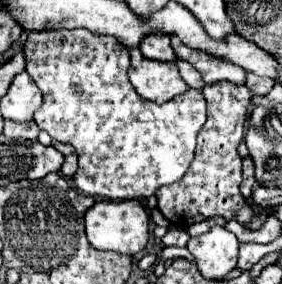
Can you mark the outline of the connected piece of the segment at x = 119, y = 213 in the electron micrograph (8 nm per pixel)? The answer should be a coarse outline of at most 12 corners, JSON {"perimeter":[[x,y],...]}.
{"perimeter":[[139,199],[97,201],[85,213],[91,247],[125,255],[149,239]]}

